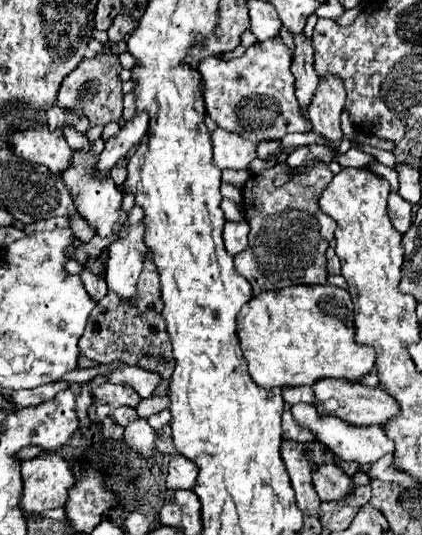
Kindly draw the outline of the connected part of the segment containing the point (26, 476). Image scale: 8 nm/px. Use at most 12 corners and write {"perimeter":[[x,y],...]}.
{"perimeter":[[56,452],[22,462],[20,508],[64,506],[76,478]]}

